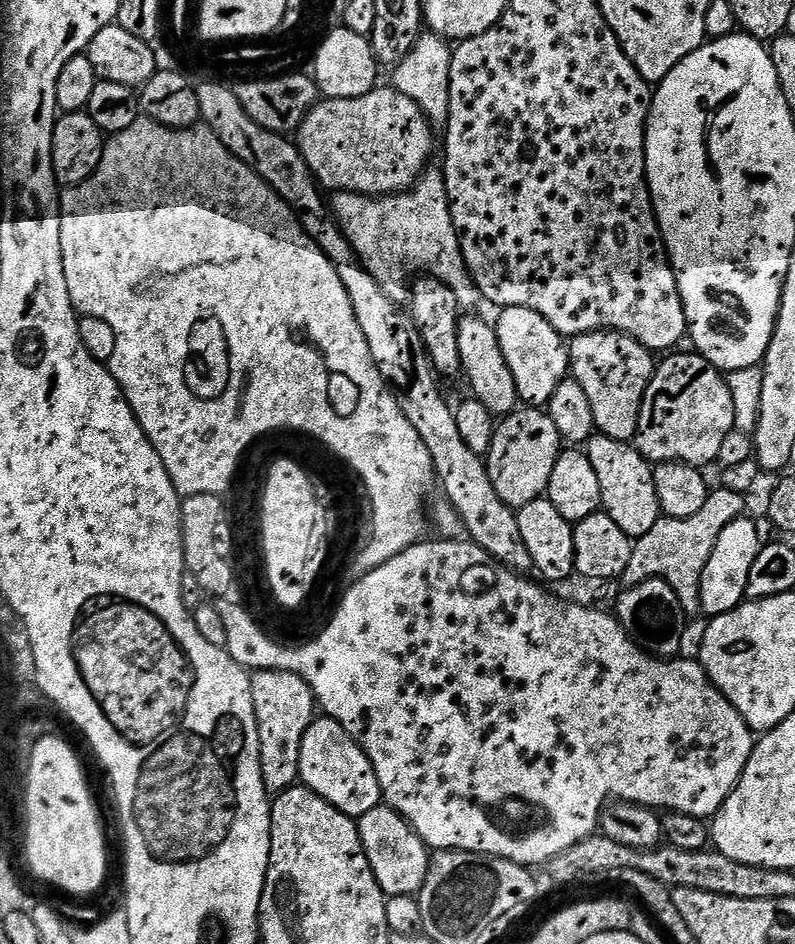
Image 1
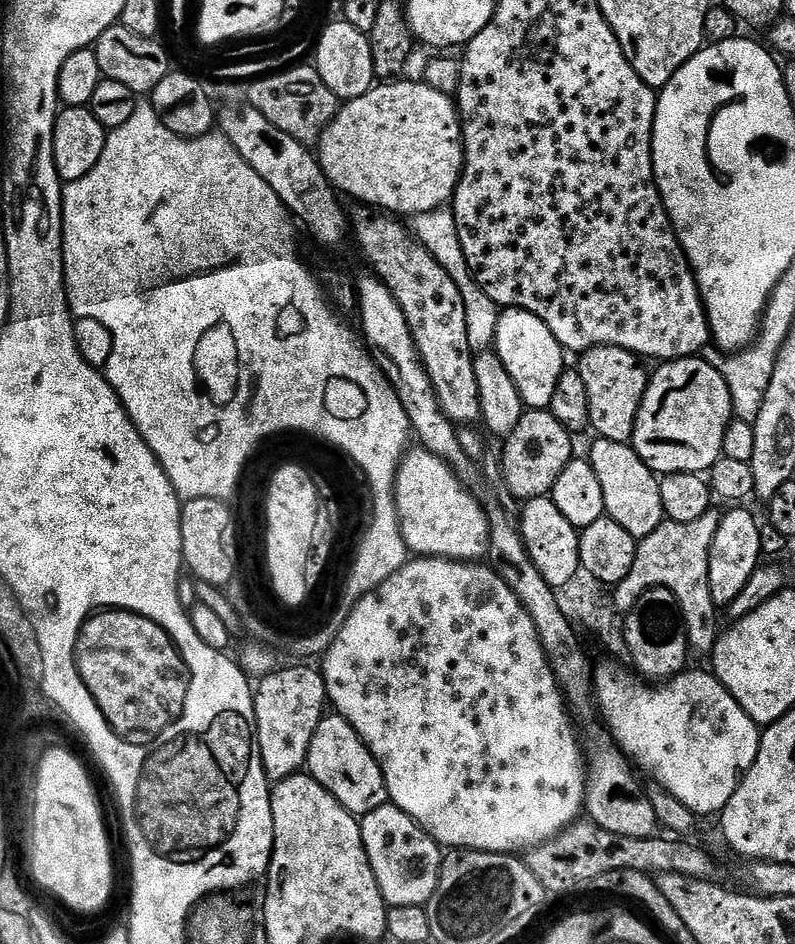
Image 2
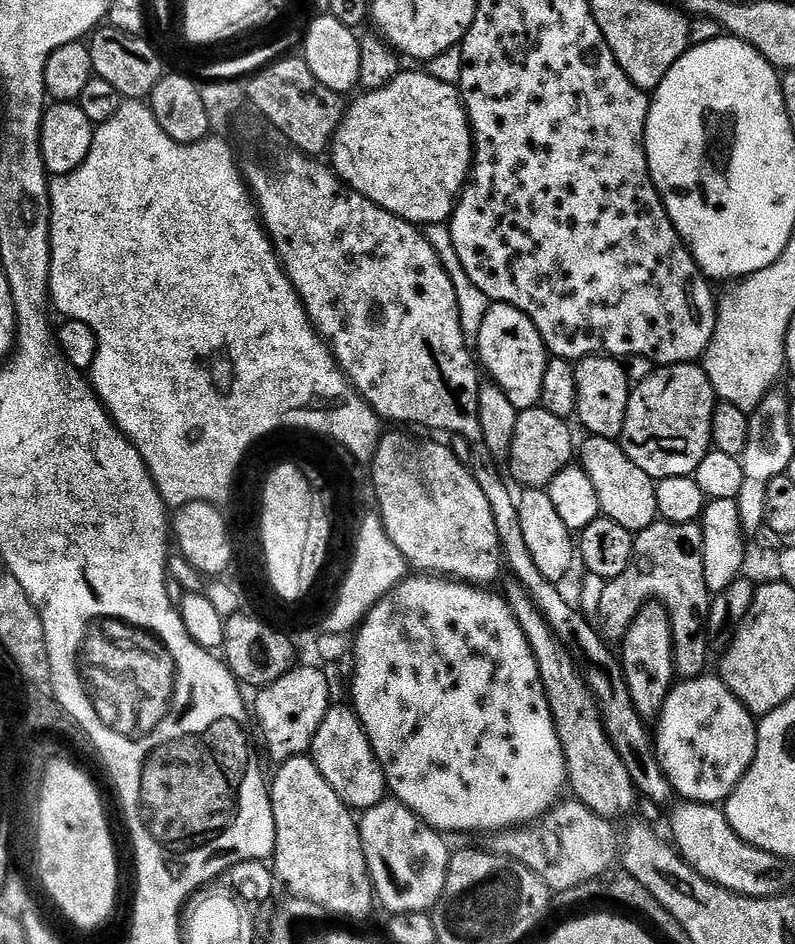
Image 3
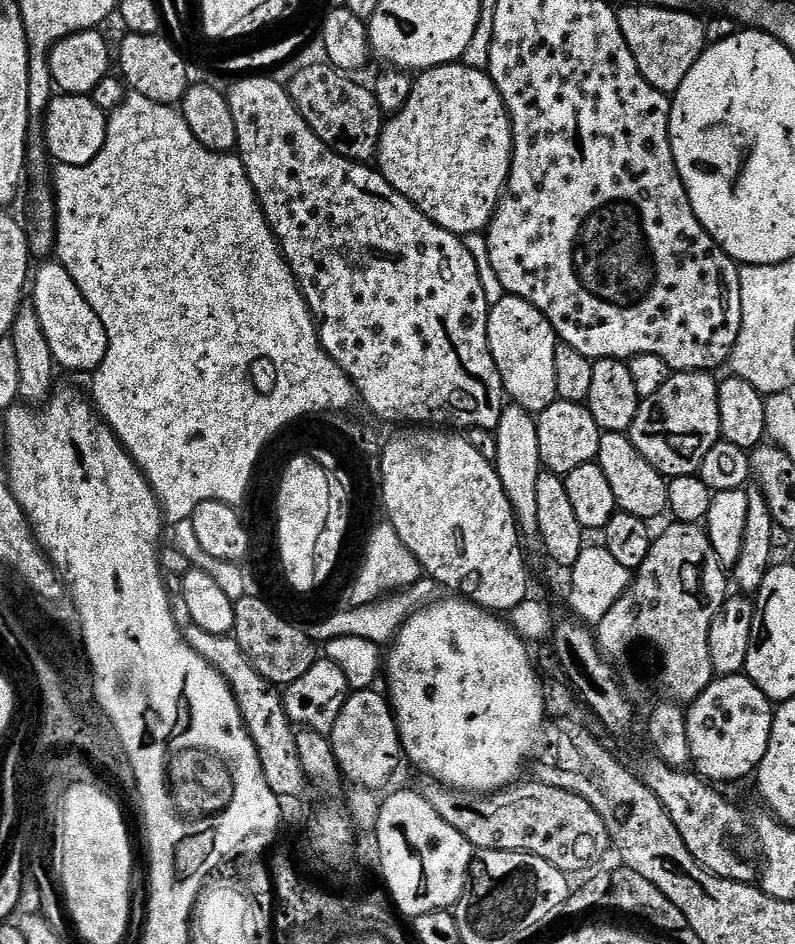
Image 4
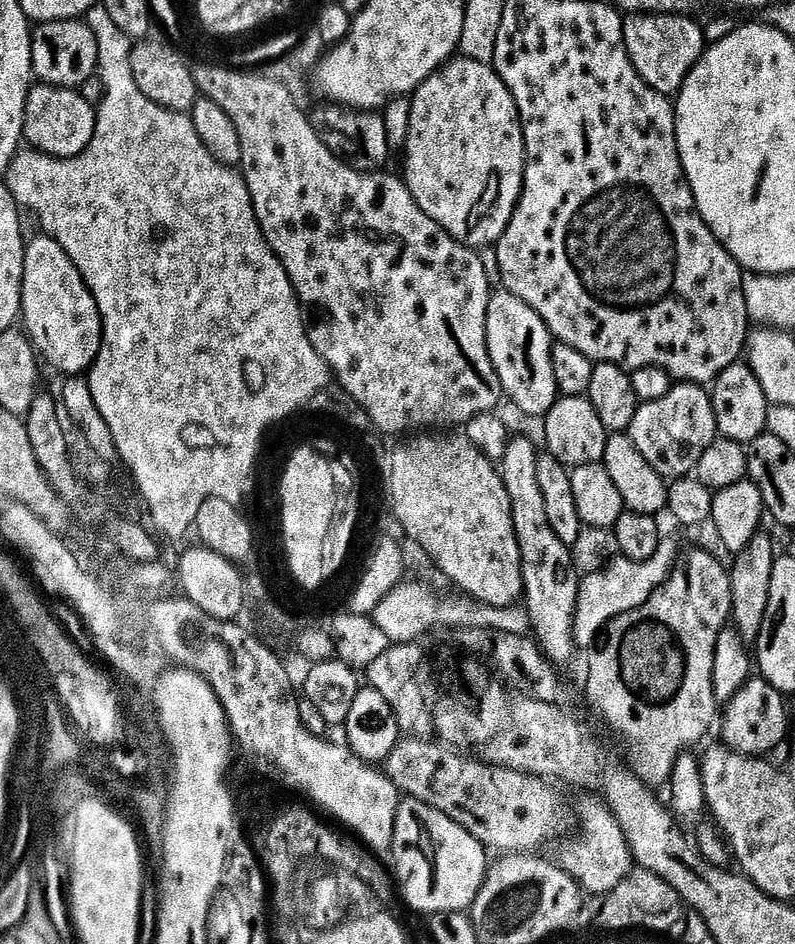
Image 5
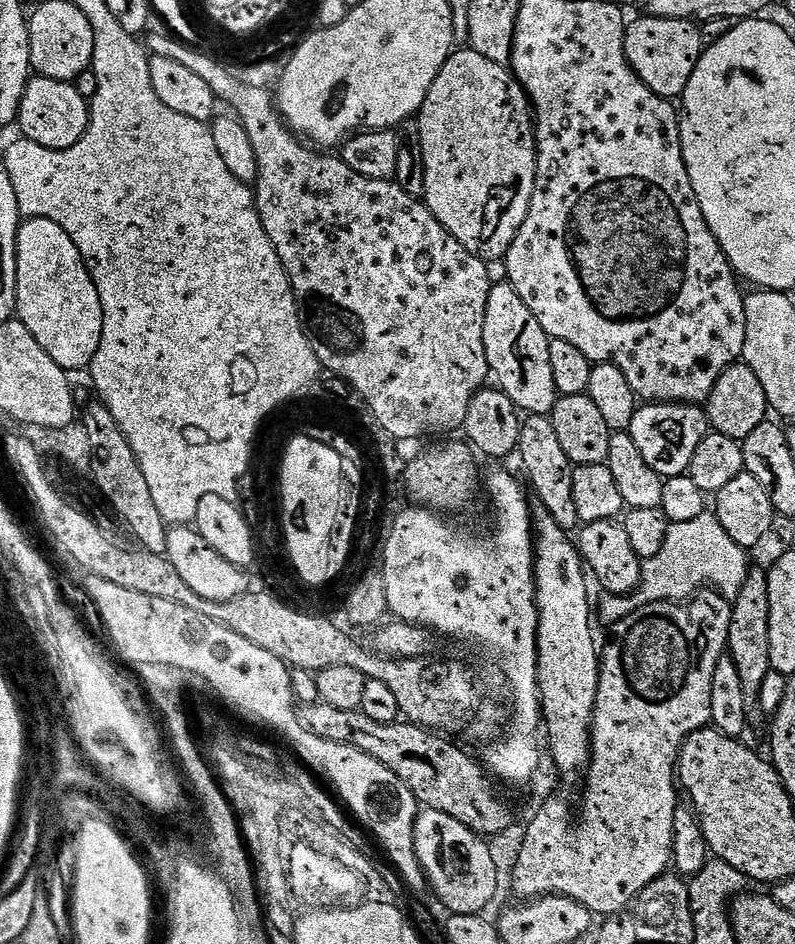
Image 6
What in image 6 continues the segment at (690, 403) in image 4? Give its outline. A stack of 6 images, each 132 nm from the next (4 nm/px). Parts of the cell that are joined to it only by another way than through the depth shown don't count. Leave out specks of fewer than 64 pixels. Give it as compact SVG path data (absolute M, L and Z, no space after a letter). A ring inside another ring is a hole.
M644 402L633 414L627 433L634 440L634 445L638 446L647 465L660 477L667 478L687 473L690 458L694 458L694 450L698 450L698 442L702 442L709 431L708 413L703 407L695 404Z

